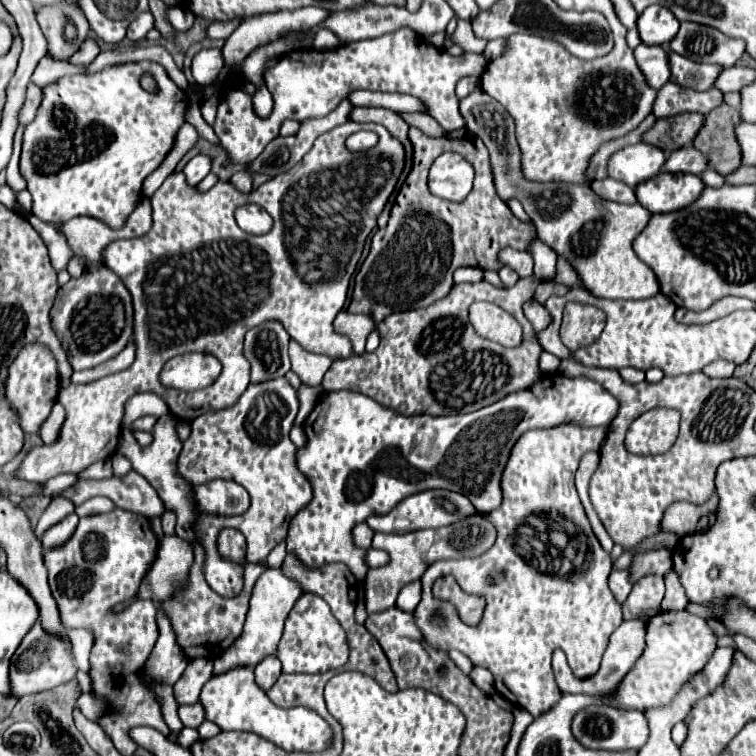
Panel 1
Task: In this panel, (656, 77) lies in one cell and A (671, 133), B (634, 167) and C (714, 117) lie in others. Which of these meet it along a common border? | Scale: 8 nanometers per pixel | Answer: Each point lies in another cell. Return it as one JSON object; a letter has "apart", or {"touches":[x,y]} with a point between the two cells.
{"A":"apart","B":"apart","C":"apart"}

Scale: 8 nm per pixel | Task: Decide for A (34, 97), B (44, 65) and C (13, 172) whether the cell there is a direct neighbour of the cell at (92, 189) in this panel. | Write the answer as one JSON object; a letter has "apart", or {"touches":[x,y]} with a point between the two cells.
{"A":{"touches":[38,107]},"B":{"touches":[63,77]},"C":{"touches":[19,158]}}

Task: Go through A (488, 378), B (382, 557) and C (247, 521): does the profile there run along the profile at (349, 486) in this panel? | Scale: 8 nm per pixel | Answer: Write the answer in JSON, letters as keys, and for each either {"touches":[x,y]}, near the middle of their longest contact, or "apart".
{"A":{"touches":[427,413]},"B":{"touches":[366,560]},"C":{"touches":[311,491]}}

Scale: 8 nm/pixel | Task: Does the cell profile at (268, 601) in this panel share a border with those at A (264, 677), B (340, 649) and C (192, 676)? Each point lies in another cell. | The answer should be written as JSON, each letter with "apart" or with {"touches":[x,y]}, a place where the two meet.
{"A":{"touches":[263,659]},"B":{"touches":[284,622]},"C":{"touches":[212,668]}}

